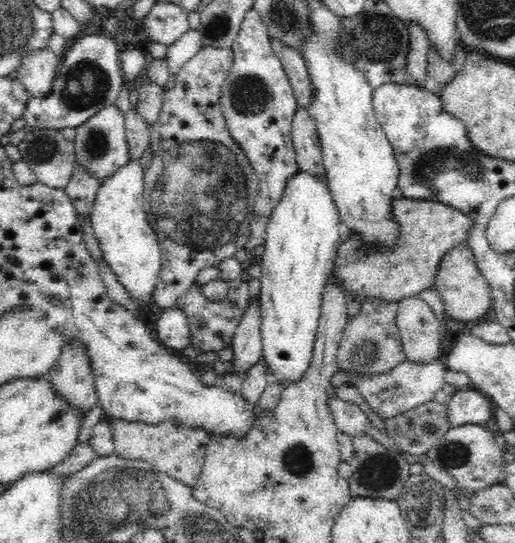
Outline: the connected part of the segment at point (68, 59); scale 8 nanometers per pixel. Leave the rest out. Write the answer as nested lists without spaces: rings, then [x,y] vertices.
[[[118,34],[79,35],[68,51],[62,53],[60,67],[53,77],[50,91],[43,96],[27,95],[21,117],[24,123],[30,127],[52,130],[78,127],[102,107],[114,104],[124,86],[121,50],[116,39]]]

